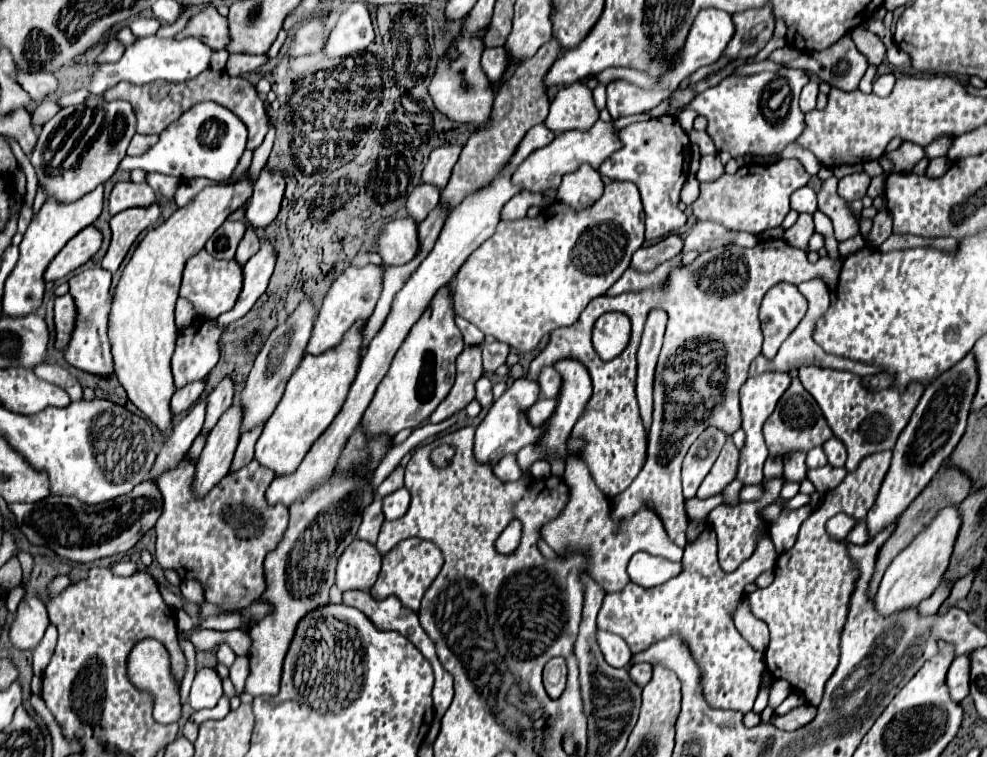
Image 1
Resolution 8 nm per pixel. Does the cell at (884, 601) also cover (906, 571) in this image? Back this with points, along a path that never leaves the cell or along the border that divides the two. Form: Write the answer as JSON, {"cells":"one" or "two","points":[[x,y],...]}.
{"cells":"one","points":[[895,592]]}

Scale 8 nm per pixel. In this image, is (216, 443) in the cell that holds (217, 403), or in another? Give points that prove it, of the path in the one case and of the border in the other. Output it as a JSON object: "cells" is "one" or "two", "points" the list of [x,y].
{"cells":"two","points":[[207,435],[209,435],[209,432],[219,421],[219,418],[233,405],[236,399]]}

